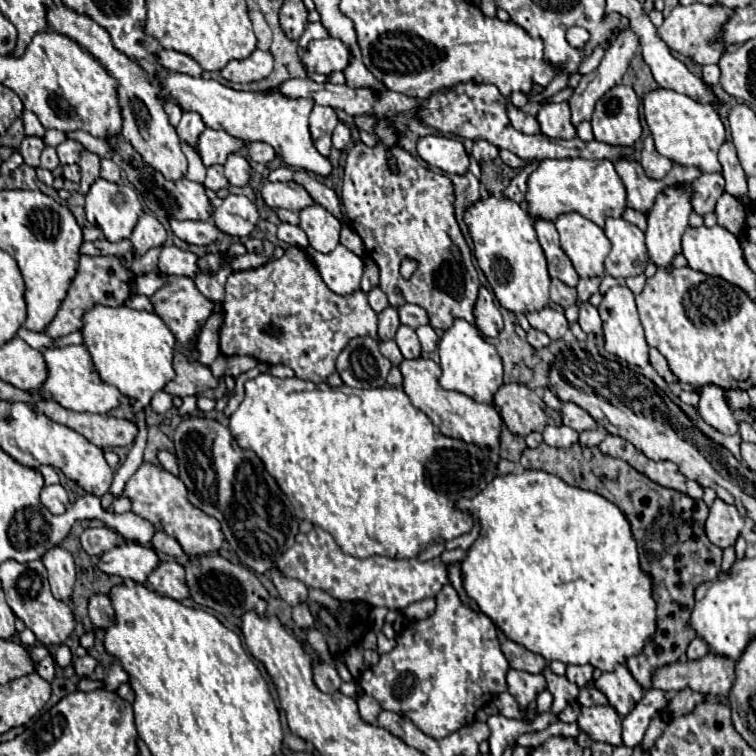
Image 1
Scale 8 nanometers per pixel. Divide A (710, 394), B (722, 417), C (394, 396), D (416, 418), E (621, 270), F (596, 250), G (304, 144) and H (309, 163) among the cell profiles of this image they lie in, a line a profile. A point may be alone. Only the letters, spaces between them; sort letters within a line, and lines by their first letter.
A B
C D
E
F
G H

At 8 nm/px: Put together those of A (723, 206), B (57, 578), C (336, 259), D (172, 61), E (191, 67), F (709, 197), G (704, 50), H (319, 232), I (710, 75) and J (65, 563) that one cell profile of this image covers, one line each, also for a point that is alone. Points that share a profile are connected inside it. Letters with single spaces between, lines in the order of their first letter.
A
B J
C
D E
F
G
H
I

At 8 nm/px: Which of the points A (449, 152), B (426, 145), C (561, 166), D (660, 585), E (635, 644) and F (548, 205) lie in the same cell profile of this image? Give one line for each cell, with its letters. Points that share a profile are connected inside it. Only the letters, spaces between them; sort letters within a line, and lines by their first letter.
A B
C F
D
E

